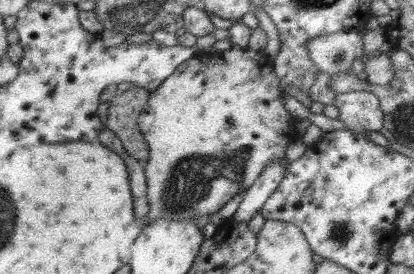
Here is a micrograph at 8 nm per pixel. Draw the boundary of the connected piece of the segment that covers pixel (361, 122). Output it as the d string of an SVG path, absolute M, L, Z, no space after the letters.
M345 92L337 94L335 107L339 109L339 120L346 123L353 133L380 131L384 114L379 100L371 92Z

